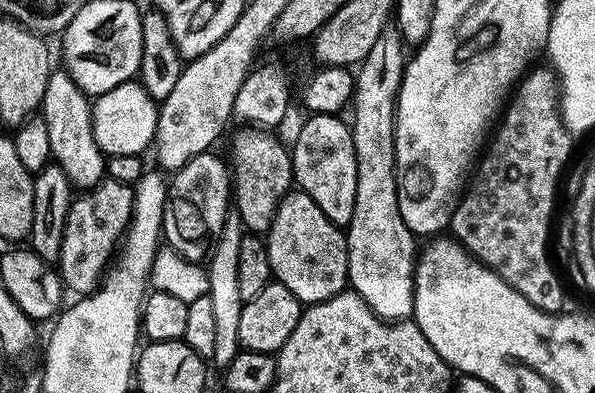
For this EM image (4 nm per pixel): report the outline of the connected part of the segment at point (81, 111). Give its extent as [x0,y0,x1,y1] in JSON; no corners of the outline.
[40,67,108,191]

